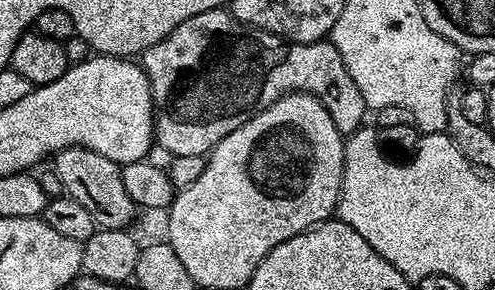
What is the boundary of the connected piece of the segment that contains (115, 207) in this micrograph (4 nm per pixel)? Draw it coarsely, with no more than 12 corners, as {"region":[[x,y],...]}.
{"region":[[82,146],[57,151],[64,193],[100,229],[134,225],[121,166]]}

